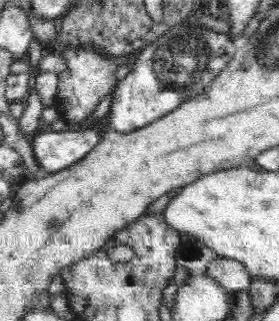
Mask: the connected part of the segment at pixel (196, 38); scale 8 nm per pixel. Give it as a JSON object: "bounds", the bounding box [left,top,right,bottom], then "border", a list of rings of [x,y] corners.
{"bounds":[108,23,238,132],"border":[[[200,23],[169,28],[164,36],[135,55],[131,72],[113,91],[108,112],[111,130],[132,132],[170,114],[182,102],[208,86],[228,66],[237,49],[238,42],[230,39],[227,33],[218,33]]]}

